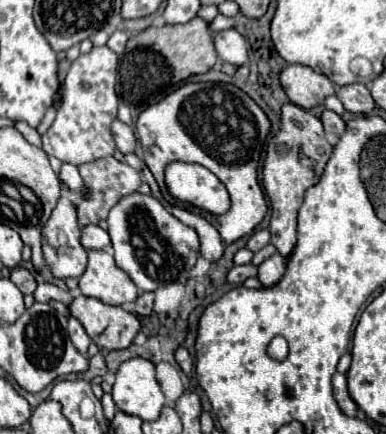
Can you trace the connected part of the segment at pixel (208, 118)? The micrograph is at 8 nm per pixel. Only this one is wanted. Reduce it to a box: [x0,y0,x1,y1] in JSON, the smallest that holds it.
[135,83,271,245]

